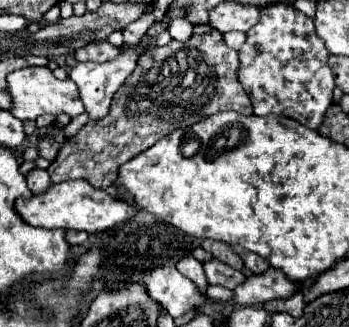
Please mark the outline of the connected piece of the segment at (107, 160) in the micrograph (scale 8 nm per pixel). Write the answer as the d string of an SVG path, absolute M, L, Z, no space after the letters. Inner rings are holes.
M215 33L195 35L195 37L197 41L187 41L187 45L179 45L179 41L171 41L169 45L149 49L147 53L143 53L143 57L139 57L139 65L135 67L135 73L131 73L131 77L123 83L123 89L115 93L115 101L111 103L109 117L103 121L89 121L73 139L63 143L57 159L47 169L53 183L61 183L67 179L85 179L95 189L109 189L115 183L119 165L131 161L133 157L155 145L159 139L173 133L175 129L189 127L219 111L237 111L241 115L253 115L249 97L245 95L239 81L235 81L235 71L239 69L237 51L229 49L223 39L215 39L219 37Z

